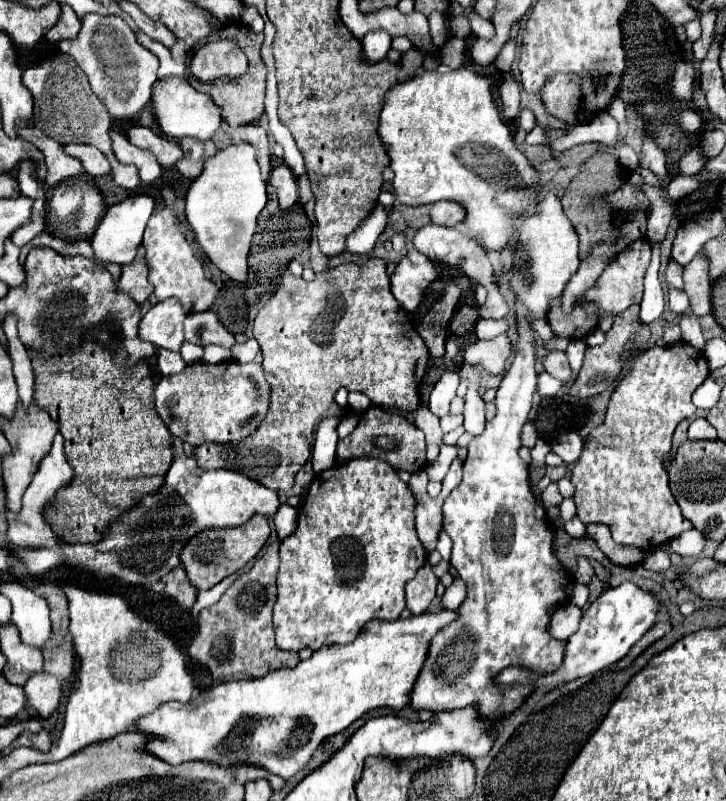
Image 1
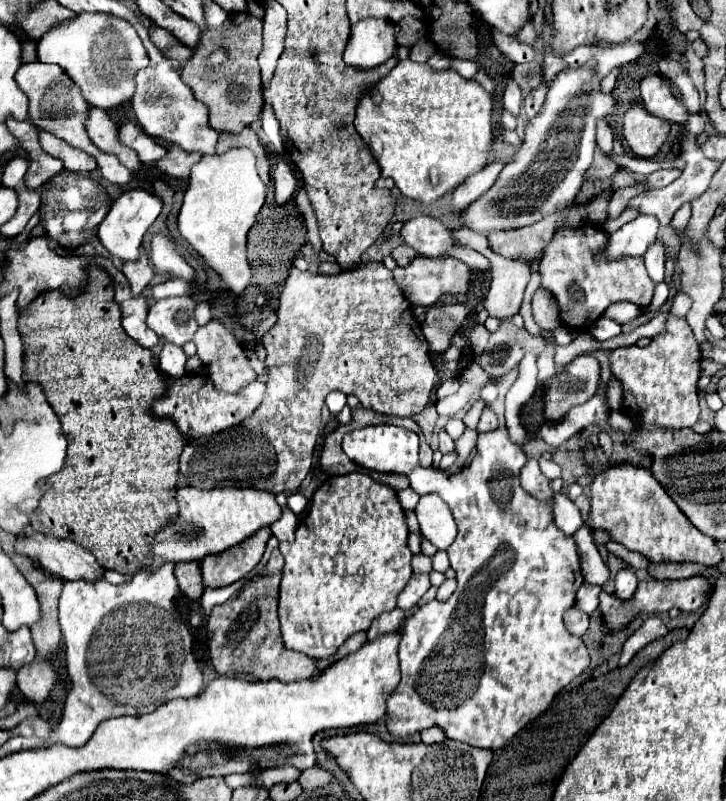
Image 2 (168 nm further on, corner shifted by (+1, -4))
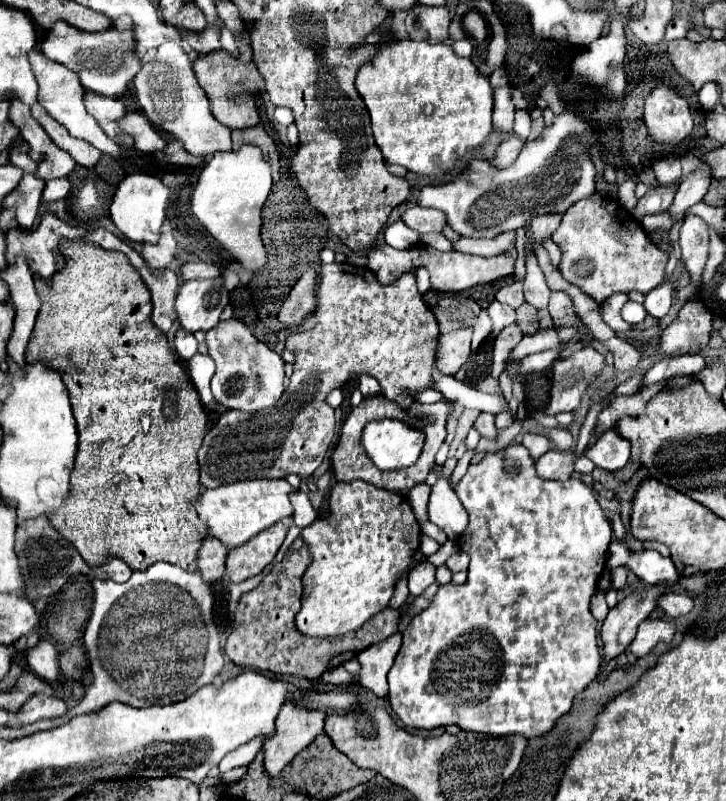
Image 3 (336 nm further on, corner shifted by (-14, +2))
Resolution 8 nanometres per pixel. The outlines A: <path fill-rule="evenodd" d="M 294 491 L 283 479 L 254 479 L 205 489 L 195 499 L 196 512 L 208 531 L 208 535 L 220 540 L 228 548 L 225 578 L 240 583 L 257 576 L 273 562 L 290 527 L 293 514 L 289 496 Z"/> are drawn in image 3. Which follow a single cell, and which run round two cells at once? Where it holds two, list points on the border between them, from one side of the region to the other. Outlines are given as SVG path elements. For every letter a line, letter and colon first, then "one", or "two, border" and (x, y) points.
A: two, border (288, 520), (273, 523), (253, 538), (228, 550)

